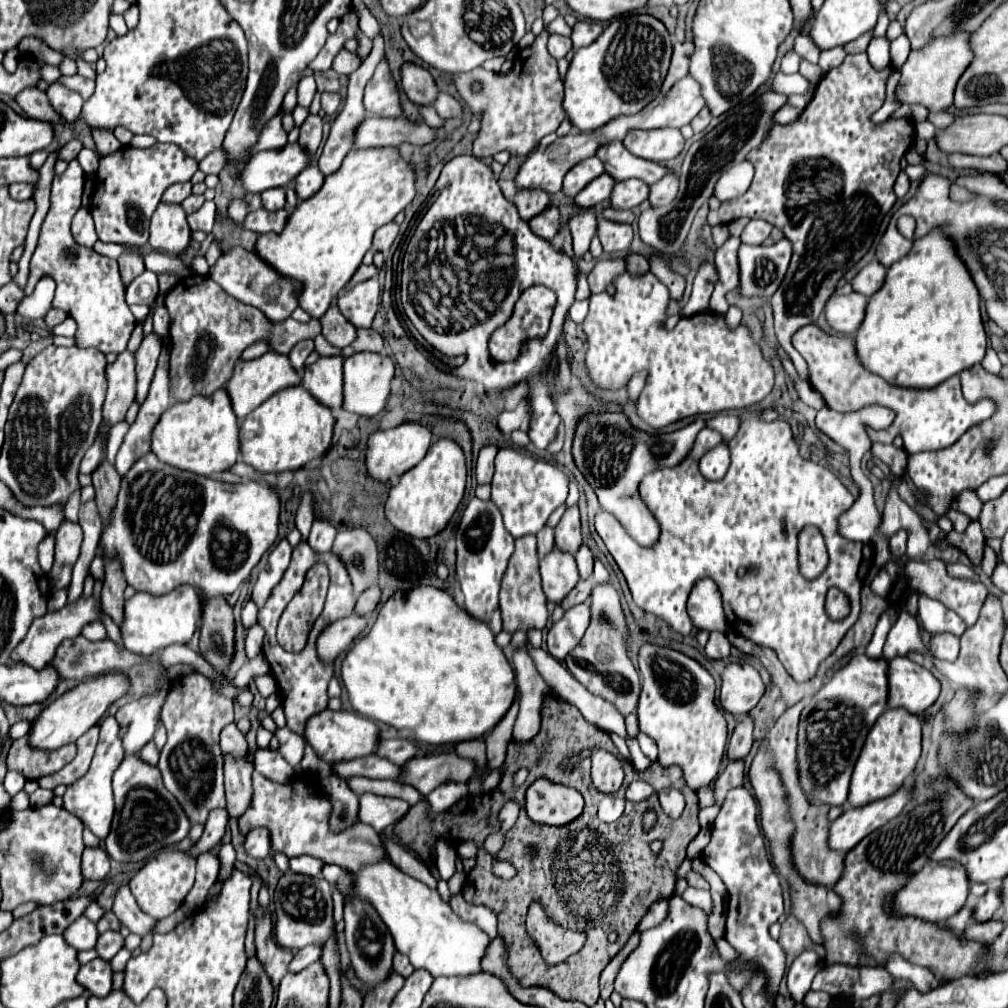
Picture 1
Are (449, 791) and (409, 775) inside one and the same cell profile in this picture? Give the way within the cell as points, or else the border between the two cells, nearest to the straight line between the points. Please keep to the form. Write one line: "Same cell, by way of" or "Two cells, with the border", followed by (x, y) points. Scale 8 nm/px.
Two cells, with the border (426, 798), (434, 788), (444, 784), (444, 782), (455, 780), (456, 782), (468, 783)

